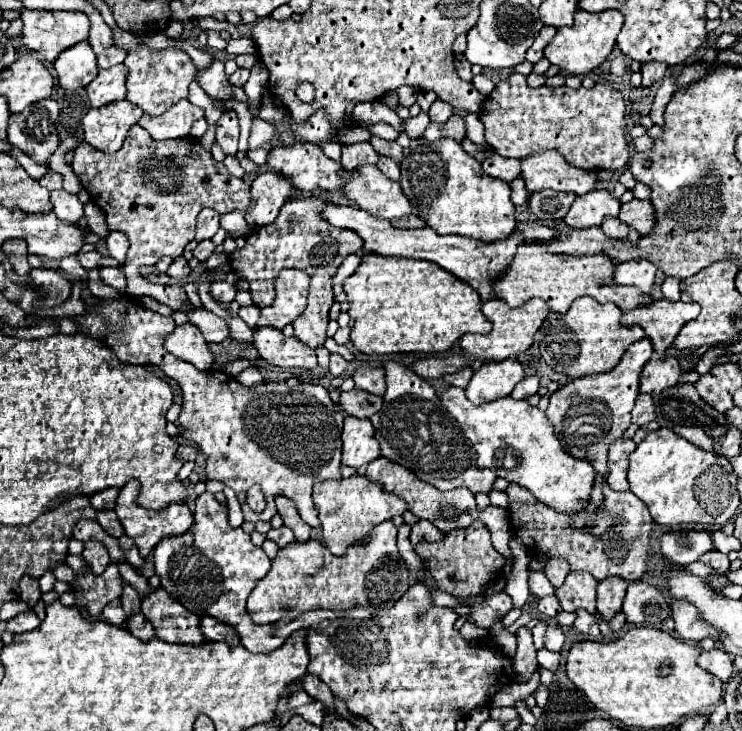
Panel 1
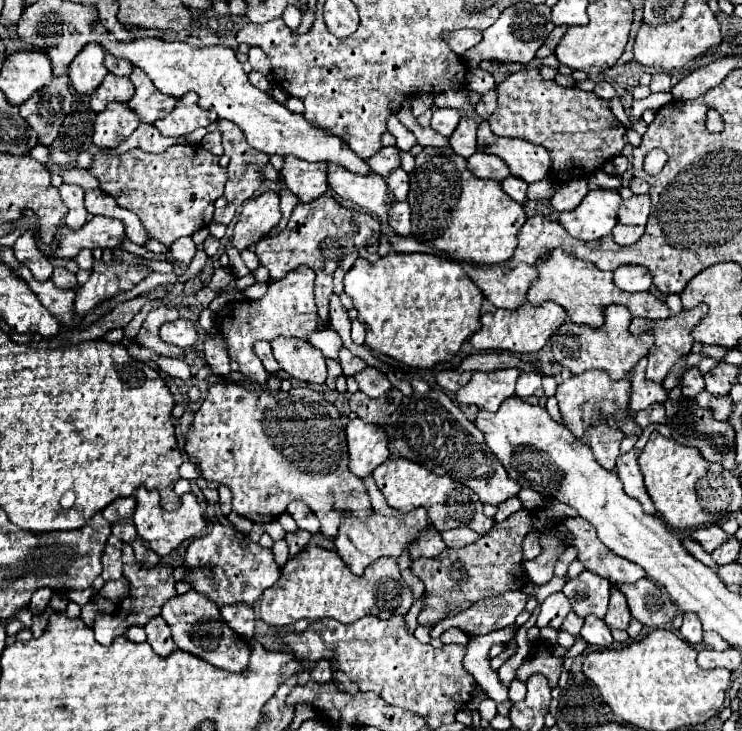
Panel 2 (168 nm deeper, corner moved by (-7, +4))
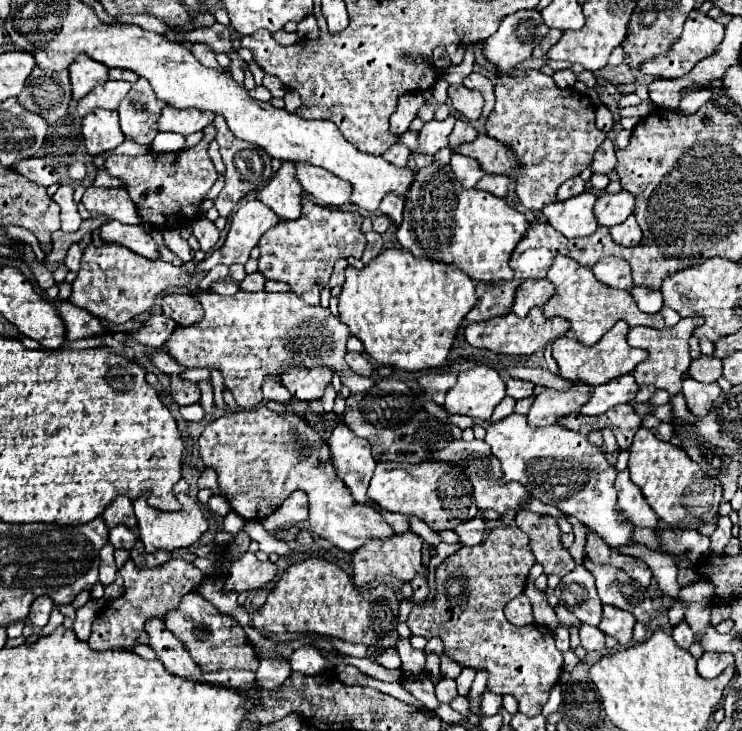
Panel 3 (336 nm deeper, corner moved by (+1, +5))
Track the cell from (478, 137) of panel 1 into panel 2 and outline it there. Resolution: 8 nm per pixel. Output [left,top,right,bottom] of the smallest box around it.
[477,120,549,184]

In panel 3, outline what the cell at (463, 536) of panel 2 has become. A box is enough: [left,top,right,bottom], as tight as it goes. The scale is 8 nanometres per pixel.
[453,515,485,547]

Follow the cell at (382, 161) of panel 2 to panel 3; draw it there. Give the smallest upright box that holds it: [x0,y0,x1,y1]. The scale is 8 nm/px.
[381,143,409,167]

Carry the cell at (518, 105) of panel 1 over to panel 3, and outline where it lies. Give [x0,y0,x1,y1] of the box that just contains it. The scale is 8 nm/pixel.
[475,43,605,211]

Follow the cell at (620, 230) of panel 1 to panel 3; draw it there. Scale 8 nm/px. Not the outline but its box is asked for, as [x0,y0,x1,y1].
[609,215,643,247]

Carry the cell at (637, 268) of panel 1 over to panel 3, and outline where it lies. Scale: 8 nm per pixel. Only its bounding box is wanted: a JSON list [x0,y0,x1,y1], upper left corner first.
[593,257,633,291]

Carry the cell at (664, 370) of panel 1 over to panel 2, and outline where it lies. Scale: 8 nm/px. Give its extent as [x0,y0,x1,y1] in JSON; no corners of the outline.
[629,358,667,412]

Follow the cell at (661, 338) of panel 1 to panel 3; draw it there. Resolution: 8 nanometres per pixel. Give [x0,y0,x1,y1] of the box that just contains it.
[627,317,703,395]

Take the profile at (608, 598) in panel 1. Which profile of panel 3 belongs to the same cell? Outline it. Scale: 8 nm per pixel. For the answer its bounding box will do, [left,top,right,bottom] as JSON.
[599,605,635,645]

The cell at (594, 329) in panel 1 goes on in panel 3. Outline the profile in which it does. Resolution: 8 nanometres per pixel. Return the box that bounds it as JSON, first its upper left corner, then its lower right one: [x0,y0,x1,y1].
[553,321,647,387]

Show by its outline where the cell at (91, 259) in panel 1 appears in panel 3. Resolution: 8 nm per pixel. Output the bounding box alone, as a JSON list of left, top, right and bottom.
[65,245,81,271]

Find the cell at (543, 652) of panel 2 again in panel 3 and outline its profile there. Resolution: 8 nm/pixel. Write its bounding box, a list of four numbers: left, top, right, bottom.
[401,525,563,715]

